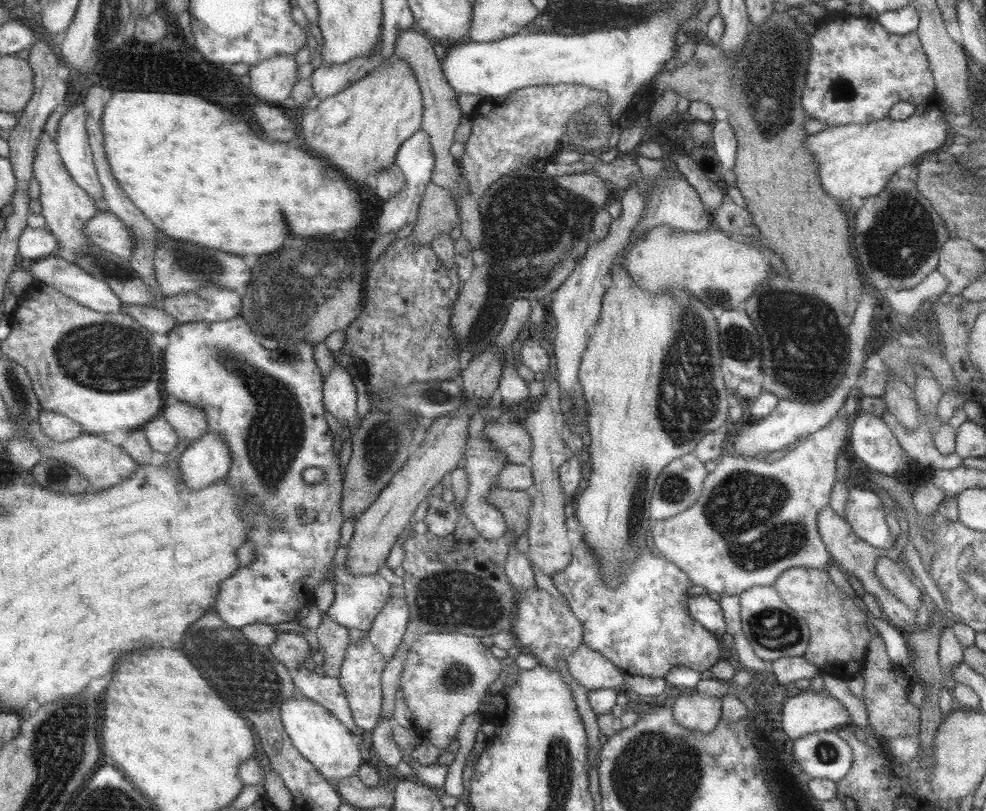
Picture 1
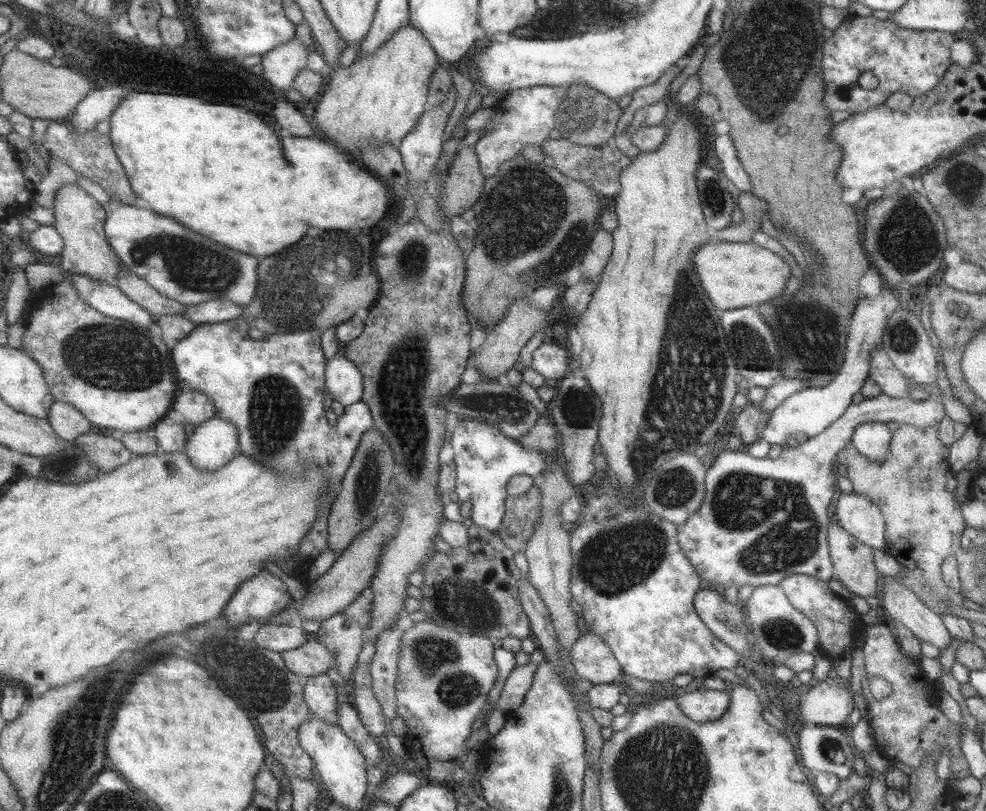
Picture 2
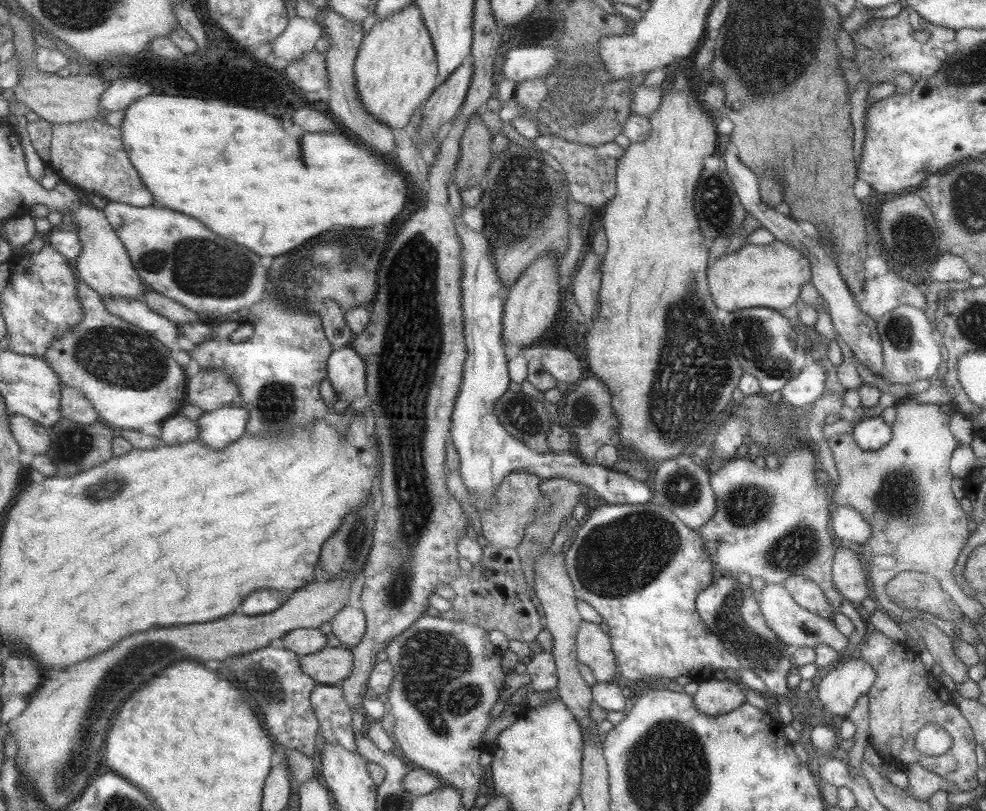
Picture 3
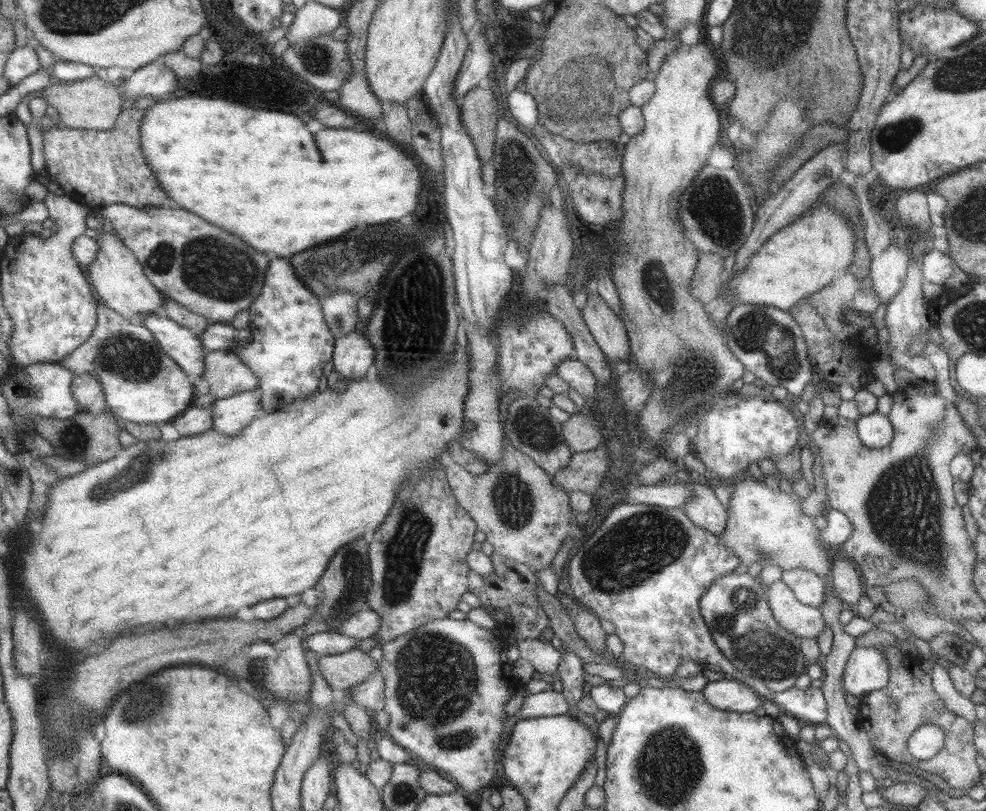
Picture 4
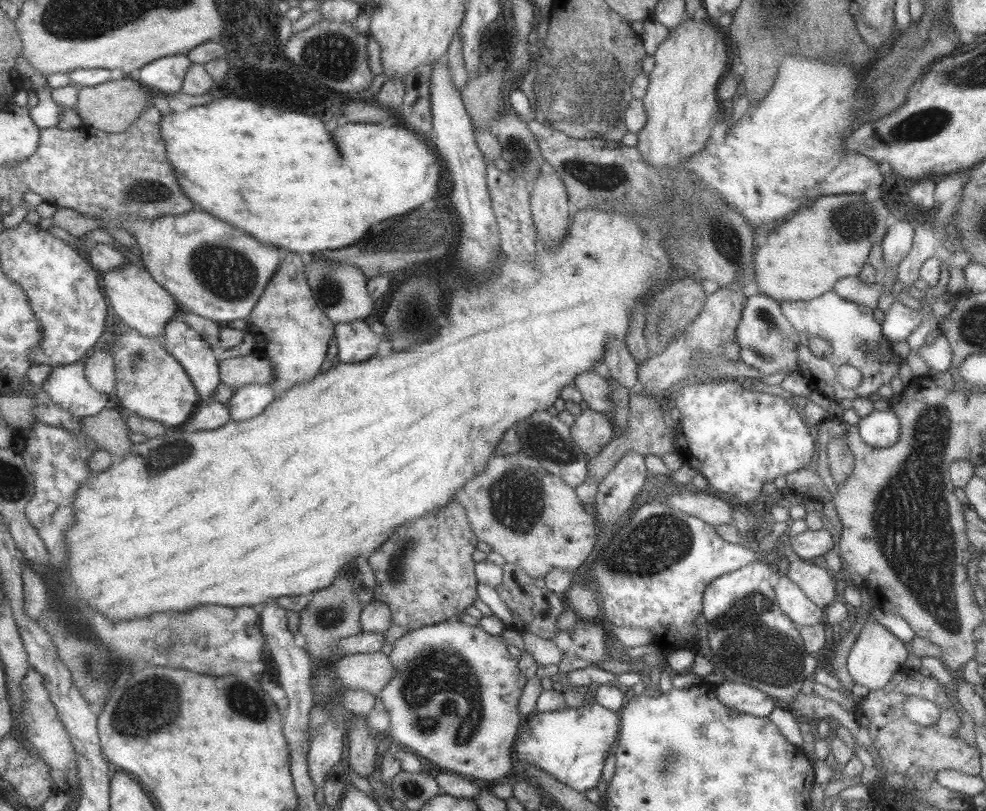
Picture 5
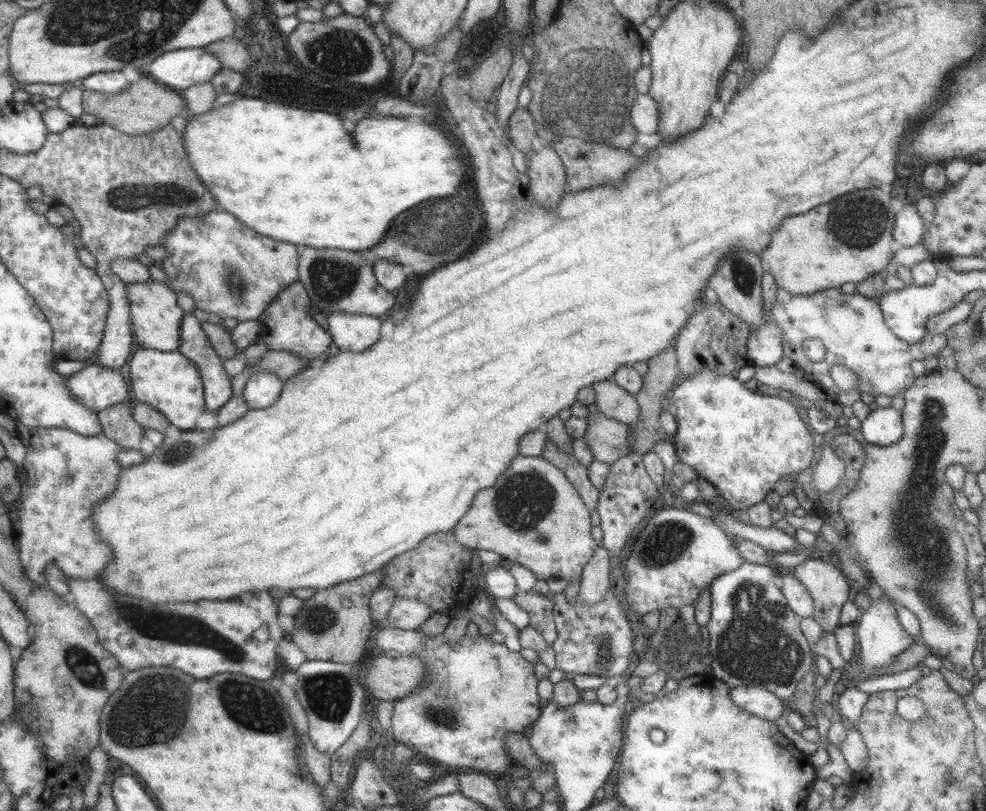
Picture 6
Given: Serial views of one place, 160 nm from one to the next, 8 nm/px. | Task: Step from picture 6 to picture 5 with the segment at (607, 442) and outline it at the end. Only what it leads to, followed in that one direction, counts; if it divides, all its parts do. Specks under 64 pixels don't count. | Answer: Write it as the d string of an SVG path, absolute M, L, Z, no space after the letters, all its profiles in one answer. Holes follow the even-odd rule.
M585 409L574 417L569 432L573 442L585 453L596 453L613 435L615 426L608 414Z

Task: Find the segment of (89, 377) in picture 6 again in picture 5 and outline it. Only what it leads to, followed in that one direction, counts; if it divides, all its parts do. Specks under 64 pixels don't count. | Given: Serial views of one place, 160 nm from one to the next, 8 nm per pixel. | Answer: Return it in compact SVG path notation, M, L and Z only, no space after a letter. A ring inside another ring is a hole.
M85 362L54 367L42 389L63 410L81 417L97 416L110 405L109 394L99 392L87 380Z

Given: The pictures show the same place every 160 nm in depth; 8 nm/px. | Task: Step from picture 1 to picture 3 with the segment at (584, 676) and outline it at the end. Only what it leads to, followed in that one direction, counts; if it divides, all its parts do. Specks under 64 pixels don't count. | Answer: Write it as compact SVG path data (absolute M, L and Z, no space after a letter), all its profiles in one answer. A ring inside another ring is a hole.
M583 620L579 623L576 632L576 661L592 671L595 682L607 683L615 676L616 658L610 645L609 635L601 631L598 624Z

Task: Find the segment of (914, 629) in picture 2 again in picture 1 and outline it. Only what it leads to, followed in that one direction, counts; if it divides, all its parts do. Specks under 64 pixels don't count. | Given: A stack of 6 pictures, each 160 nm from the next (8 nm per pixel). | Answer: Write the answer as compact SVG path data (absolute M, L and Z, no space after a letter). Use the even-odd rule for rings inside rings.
M887 555L878 556L874 573L897 600L915 612L919 602L925 599L922 589L911 577L904 575L895 564L896 561L891 560Z

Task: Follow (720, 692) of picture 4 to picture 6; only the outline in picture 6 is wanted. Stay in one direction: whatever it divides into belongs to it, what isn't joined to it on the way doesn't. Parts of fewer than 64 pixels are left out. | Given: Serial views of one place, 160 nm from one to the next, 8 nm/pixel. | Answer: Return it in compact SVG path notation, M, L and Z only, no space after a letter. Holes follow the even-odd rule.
M755 686L731 687L729 699L739 709L757 716L759 719L775 721L781 718L787 703L775 694Z

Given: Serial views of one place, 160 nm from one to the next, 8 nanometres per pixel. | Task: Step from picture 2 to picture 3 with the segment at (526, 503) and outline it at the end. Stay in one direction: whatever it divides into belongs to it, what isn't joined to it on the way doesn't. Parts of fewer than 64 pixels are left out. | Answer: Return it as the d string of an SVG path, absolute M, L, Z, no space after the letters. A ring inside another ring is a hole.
M547 478L542 479L538 484L540 494L546 498L548 506L544 511L535 511L532 521L529 521L524 526L524 531L516 546L516 551L520 560L520 567L522 568L526 583L529 590L533 590L533 565L535 557L538 557L541 551L547 550L553 540L553 534L559 530L559 526L562 526L564 519L571 516L571 511L575 508L575 504L578 502L578 496L583 489L580 485L573 483L565 478Z

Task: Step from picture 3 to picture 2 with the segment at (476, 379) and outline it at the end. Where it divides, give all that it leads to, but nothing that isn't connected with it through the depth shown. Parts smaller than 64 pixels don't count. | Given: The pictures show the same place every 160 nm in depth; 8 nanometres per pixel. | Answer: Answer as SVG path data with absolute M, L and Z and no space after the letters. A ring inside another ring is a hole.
M459 418L449 440L455 463L454 492L458 503L471 504L469 520L479 528L496 533L501 529L504 518L504 500L509 477L525 474L539 478L548 464L543 451L523 448L515 439L505 436L498 428L472 418Z

